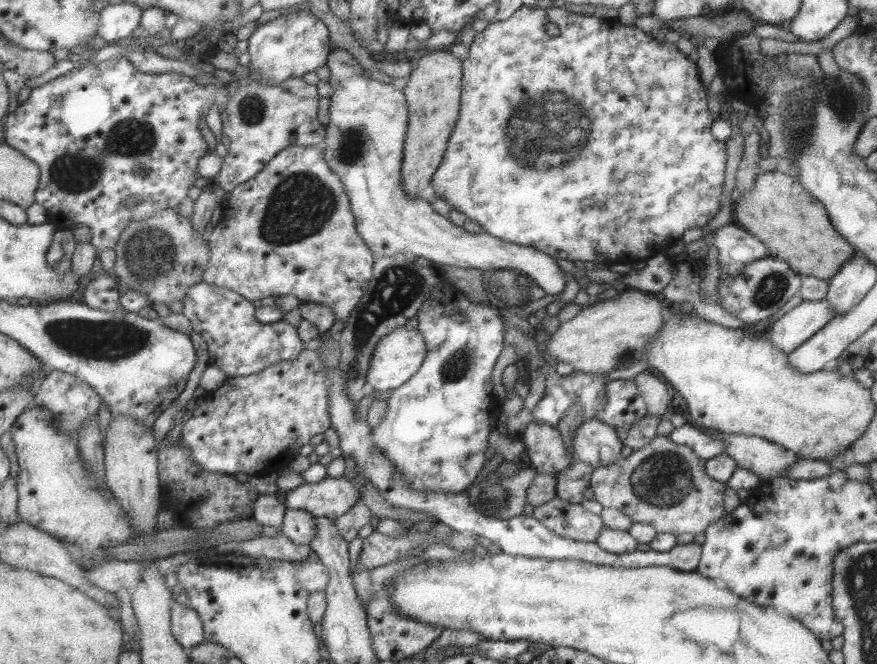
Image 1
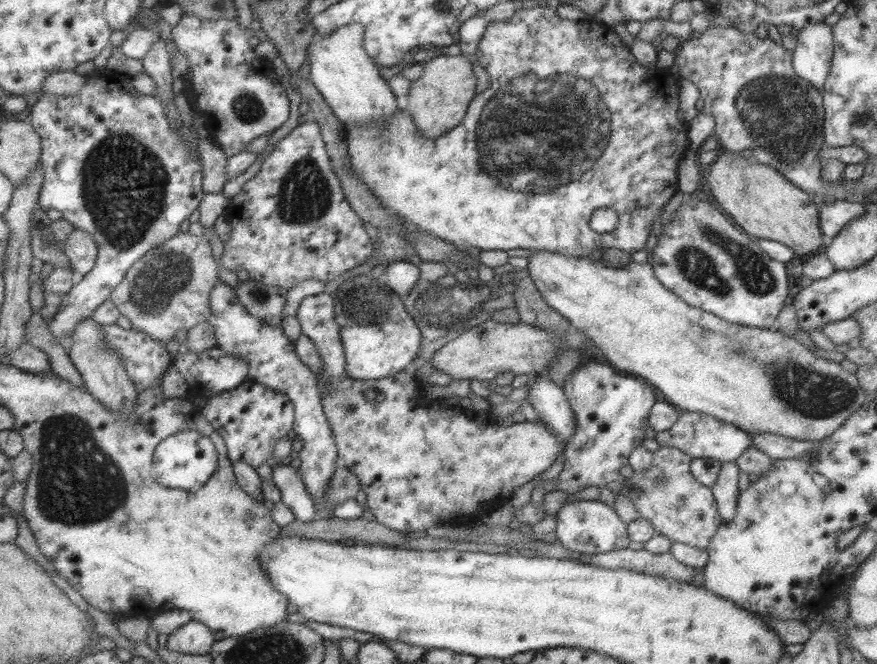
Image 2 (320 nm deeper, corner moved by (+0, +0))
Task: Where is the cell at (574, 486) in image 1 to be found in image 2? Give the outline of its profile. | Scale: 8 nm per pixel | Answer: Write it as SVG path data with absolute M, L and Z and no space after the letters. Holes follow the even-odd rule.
M590 362L565 377L562 391L571 407L574 427L573 434L564 441L564 461L555 490L573 494L587 486L598 486L616 495L624 480L619 468L628 464L629 453L644 439L648 412L656 401L653 387L618 374L609 364Z

